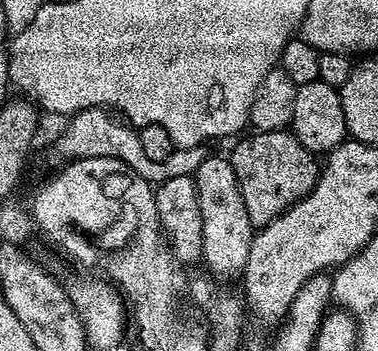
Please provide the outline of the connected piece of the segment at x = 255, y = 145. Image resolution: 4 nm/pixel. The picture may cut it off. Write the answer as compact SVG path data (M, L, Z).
M290 129L261 130L243 137L240 137L240 142L229 151L229 157L237 172L241 200L245 200L251 225L262 228L284 214L294 202L300 202L314 188L321 166L316 155L310 154Z

